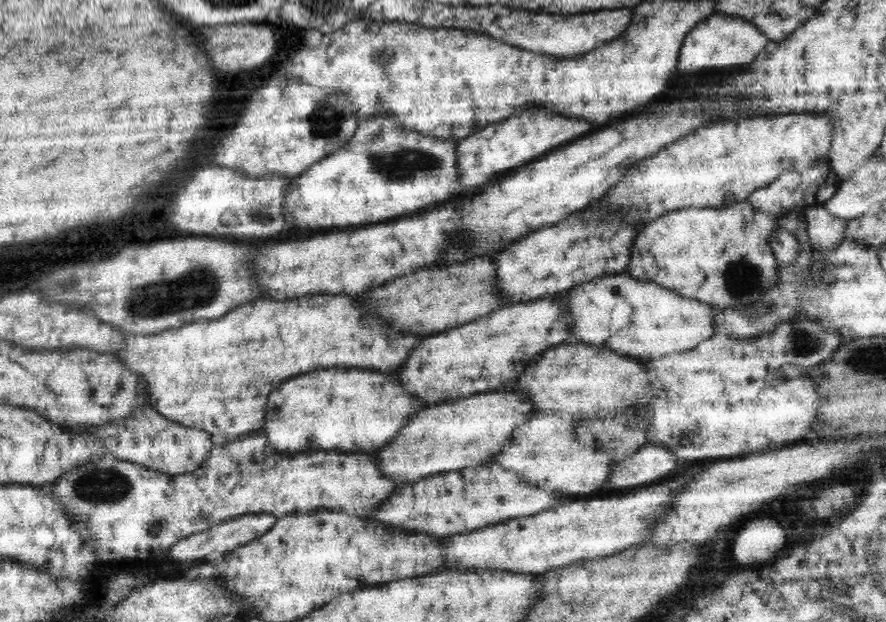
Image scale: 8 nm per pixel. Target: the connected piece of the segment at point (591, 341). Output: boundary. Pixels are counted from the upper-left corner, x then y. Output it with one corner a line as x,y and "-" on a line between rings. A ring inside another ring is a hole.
629,273
606,275
592,282
584,282
562,294
562,299
568,303
568,315
572,321
570,342
608,347
621,355
642,358
646,362
674,352
688,352
696,348
702,340
714,336
714,308
711,305
680,296
654,281
638,280

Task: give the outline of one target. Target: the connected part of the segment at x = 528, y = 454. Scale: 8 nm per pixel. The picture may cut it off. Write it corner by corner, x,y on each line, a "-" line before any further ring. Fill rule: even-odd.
530,414
530,418
518,428
520,430
512,432
512,438
508,446
504,446
502,454
496,456
496,464
520,472
526,482
536,484
540,488
550,488
554,492
590,494
594,490
604,489
616,460
604,450
600,452
596,448
580,446
572,434
568,438
568,414
-
550,444
554,448
546,448
-
510,448
516,448
518,454
510,454

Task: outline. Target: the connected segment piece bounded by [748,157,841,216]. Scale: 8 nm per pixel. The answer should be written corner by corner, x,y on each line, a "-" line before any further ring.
824,158
820,162
816,162
816,166
808,168
806,172
782,172
772,184
754,190
748,201
752,203
752,207
756,207
758,211
784,216
793,212
798,207
800,212
806,212
810,207
822,207
826,201
830,200
836,192
841,181
836,176
829,159

